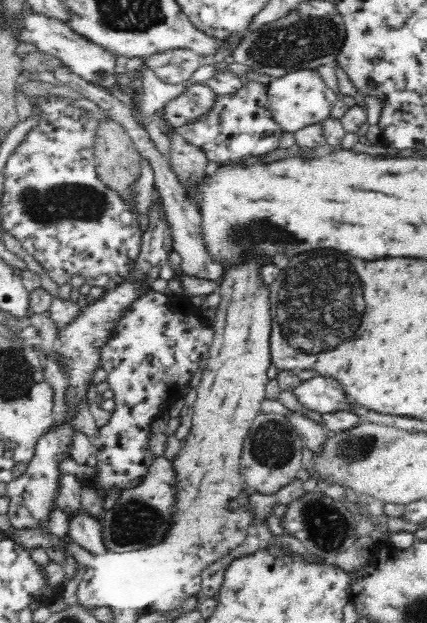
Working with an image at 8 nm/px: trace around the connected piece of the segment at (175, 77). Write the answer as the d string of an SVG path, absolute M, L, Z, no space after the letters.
M174 49L152 55L144 61L166 83L186 82L206 63L205 57L192 49Z

